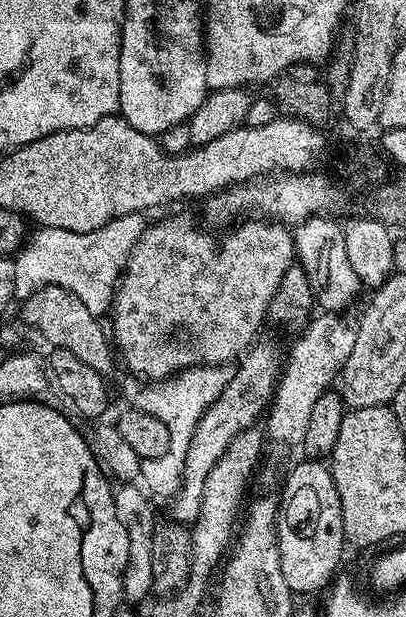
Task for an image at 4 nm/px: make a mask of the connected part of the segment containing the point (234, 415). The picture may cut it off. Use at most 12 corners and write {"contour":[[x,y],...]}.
{"contour":[[257,340],[204,412],[171,520],[192,523],[234,437],[265,416],[281,358]]}

